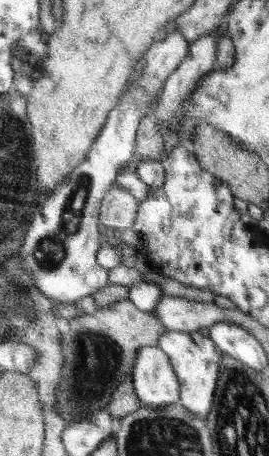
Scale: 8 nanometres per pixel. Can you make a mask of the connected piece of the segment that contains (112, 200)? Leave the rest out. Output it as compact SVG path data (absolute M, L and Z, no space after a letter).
M114 184L100 203L99 222L110 231L118 231L133 226L139 202L125 187Z

